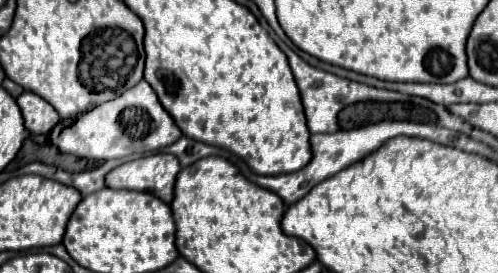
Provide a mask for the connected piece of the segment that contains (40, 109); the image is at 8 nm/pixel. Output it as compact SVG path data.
M25 91L23 95L19 95L17 105L19 105L21 113L23 113L25 127L31 133L45 135L59 121L59 113L53 109L53 105L49 105L49 101L45 101L43 97L39 97L39 95L31 93L31 91Z

